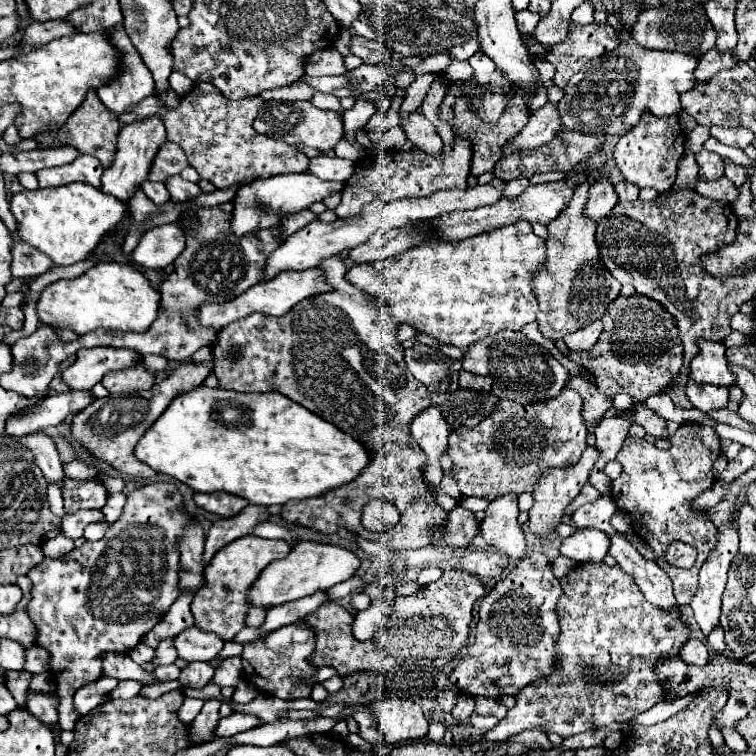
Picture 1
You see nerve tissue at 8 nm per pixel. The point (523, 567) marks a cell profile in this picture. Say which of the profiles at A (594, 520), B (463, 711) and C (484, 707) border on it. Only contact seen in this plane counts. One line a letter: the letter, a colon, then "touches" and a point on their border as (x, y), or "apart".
A: apart
B: touches (468, 693)
C: touches (488, 697)

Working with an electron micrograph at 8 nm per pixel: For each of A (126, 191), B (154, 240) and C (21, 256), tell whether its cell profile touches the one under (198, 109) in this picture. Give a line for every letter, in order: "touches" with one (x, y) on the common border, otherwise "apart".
A: touches (151, 117)
B: apart
C: apart

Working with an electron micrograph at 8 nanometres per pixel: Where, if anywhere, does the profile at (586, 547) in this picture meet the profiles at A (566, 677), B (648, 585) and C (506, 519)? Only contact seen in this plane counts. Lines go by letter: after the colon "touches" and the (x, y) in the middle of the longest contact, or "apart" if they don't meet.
A: touches (589, 561)
B: touches (610, 545)
C: apart

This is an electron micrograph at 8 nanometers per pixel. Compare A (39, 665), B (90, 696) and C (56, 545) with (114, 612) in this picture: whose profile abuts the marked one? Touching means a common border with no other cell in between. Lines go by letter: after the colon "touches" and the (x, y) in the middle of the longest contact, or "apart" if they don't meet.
A: touches (47, 654)
B: touches (77, 690)
C: touches (61, 555)

